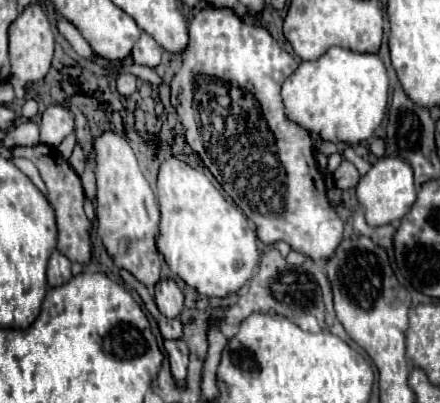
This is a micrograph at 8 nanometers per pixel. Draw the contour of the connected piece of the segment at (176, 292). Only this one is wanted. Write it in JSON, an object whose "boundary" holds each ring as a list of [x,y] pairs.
{"boundary":[[[161,279],[155,285],[155,303],[165,317],[179,317],[183,309],[183,291],[173,279]]]}

